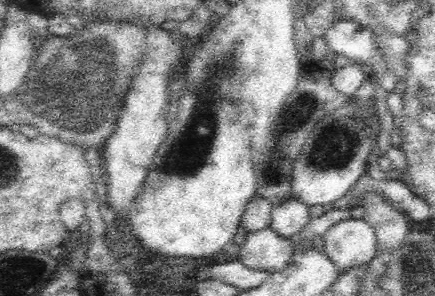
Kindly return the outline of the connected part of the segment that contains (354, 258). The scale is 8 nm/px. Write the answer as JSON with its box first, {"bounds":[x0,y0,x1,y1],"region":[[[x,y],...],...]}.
{"bounds":[323,218,376,270],"region":[[[349,218],[334,224],[323,237],[325,255],[339,270],[366,267],[376,257],[375,229],[365,220]]]}

